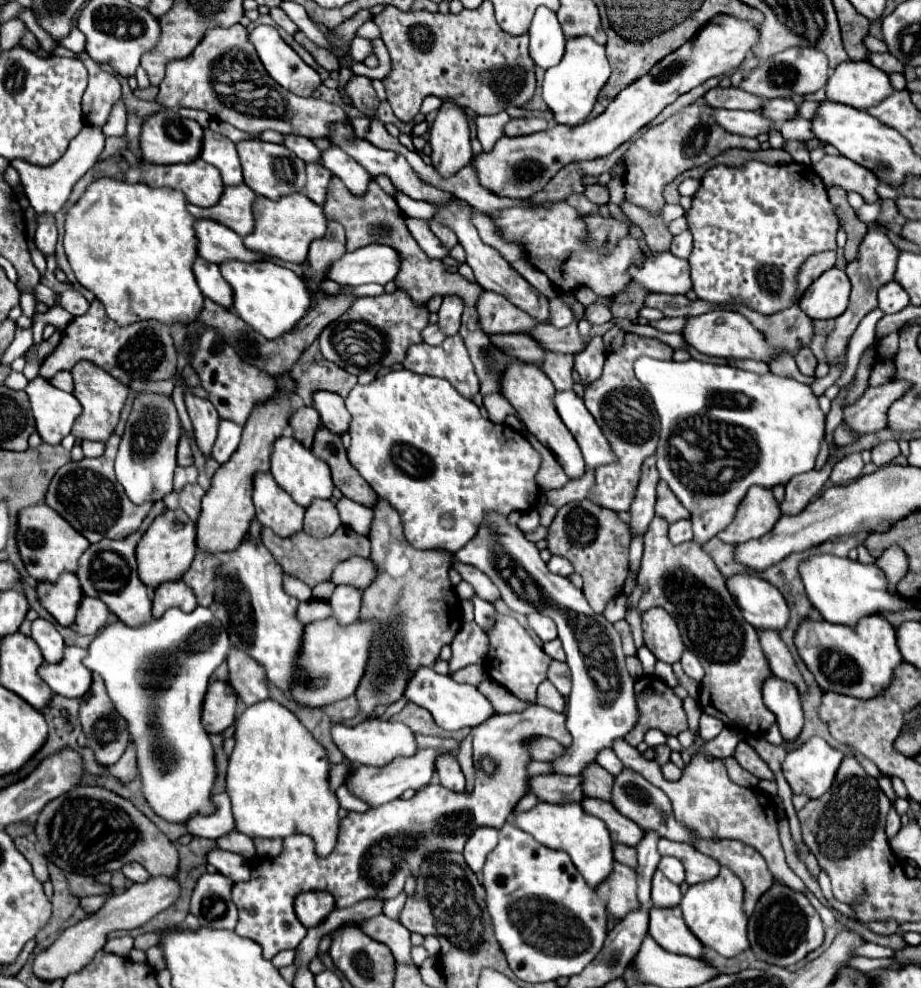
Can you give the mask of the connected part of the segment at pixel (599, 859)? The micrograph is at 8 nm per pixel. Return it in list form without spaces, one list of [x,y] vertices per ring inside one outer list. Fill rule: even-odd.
[[[538,803],[534,809],[518,813],[514,823],[518,829],[530,833],[538,843],[566,851],[590,887],[596,887],[610,875],[614,865],[610,833],[606,825],[598,817],[588,815],[580,803]]]

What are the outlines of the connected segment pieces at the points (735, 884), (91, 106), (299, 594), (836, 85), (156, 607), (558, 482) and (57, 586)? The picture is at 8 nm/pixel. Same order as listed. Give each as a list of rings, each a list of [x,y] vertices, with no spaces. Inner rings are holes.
[[[726,867],[720,869],[720,875],[712,881],[692,885],[682,897],[680,907],[684,913],[684,921],[688,929],[700,939],[700,943],[708,949],[714,949],[722,957],[736,957],[742,951],[750,949],[748,937],[746,937],[746,915],[742,911],[744,903],[744,887],[742,881]]]
[[[86,51],[78,55],[78,59],[86,65],[88,71],[88,87],[82,99],[82,111],[86,125],[104,125],[108,121],[112,105],[120,99],[120,83],[118,79],[104,71]]]
[[[284,575],[284,579],[286,579],[286,593],[288,595],[296,597],[298,601],[310,601],[312,599],[312,589],[306,583],[302,583],[300,579],[294,579],[290,575]]]
[[[844,61],[834,69],[826,83],[826,97],[834,103],[844,103],[856,109],[878,105],[884,97],[892,95],[890,79],[886,73],[870,65],[870,61]]]
[[[166,581],[166,583],[156,587],[152,615],[158,619],[170,607],[178,607],[186,613],[196,609],[196,595],[184,581]]]
[[[526,433],[526,437],[528,437],[530,445],[542,455],[542,465],[540,465],[538,475],[536,475],[536,483],[538,483],[538,487],[540,487],[542,491],[564,487],[564,485],[570,481],[570,477],[564,473],[564,469],[562,469],[560,463],[556,461],[554,453],[552,453],[548,447],[544,447],[534,435]]]
[[[62,573],[62,577],[58,577],[58,581],[40,581],[36,591],[38,591],[38,599],[40,599],[42,607],[62,627],[74,625],[76,609],[82,601],[80,581],[74,573]]]

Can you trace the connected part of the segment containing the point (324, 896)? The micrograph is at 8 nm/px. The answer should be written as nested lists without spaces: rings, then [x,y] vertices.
[[[308,891],[294,897],[294,913],[304,927],[314,927],[324,921],[330,911],[334,911],[336,903],[328,891]]]

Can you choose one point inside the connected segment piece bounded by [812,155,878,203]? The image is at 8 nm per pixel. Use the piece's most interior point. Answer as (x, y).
(839, 171)

